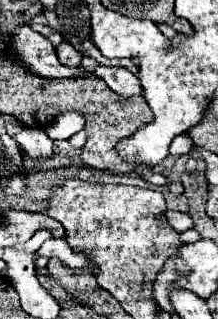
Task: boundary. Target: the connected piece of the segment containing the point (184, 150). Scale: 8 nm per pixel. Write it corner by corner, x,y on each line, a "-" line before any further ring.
187,134
175,136
173,142
171,142
171,146
169,146
169,154
173,154
173,156
189,154
189,152
191,152
191,146
193,146
193,142
191,142
191,138
189,138

